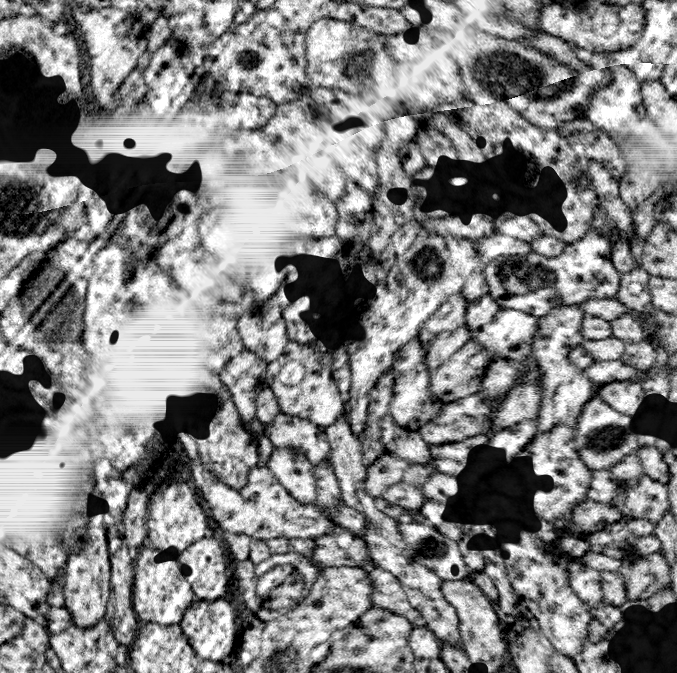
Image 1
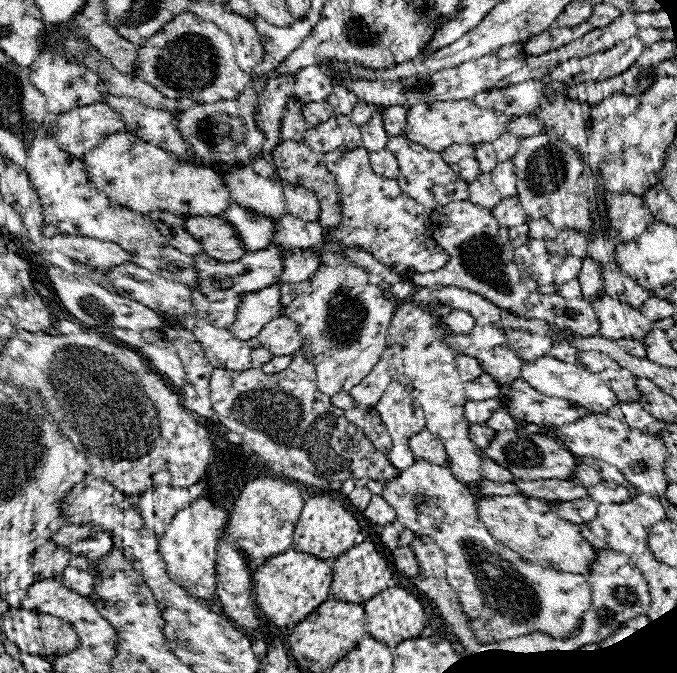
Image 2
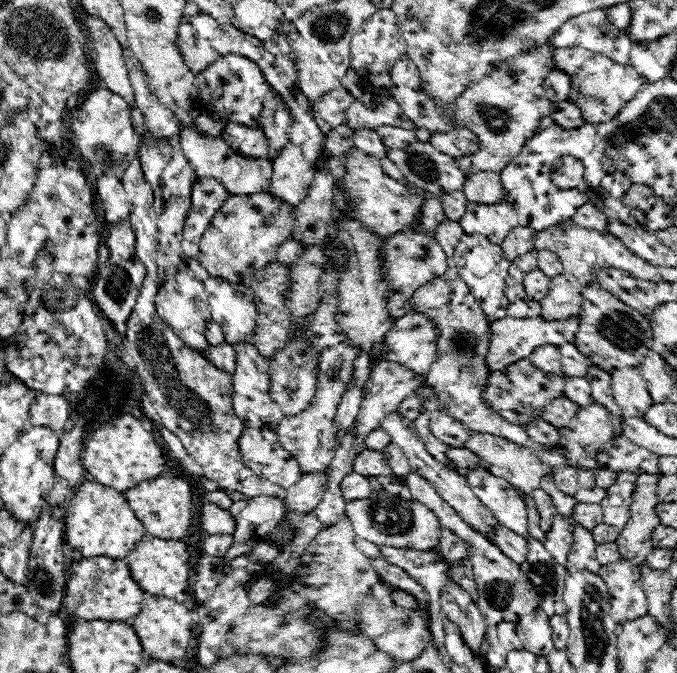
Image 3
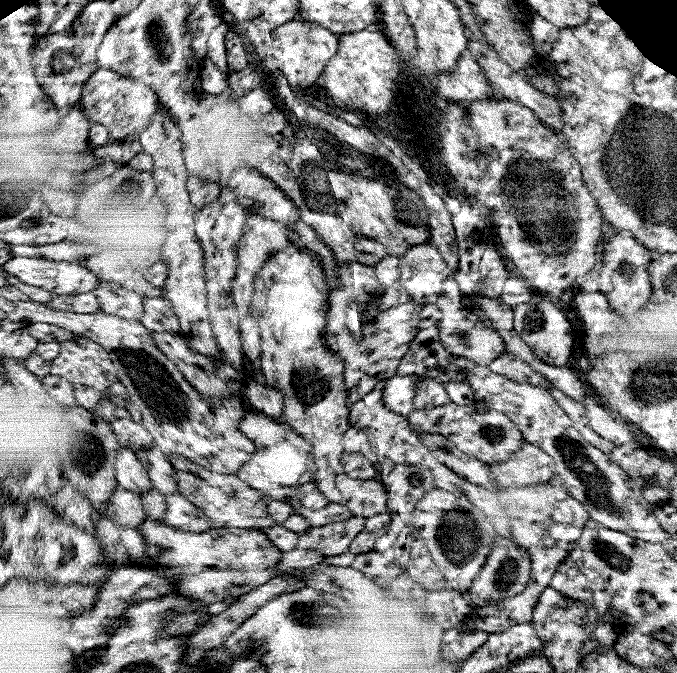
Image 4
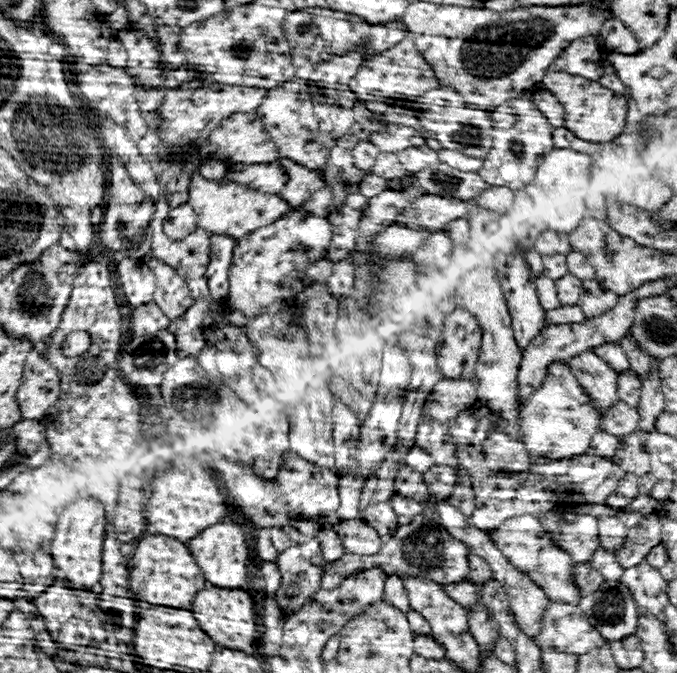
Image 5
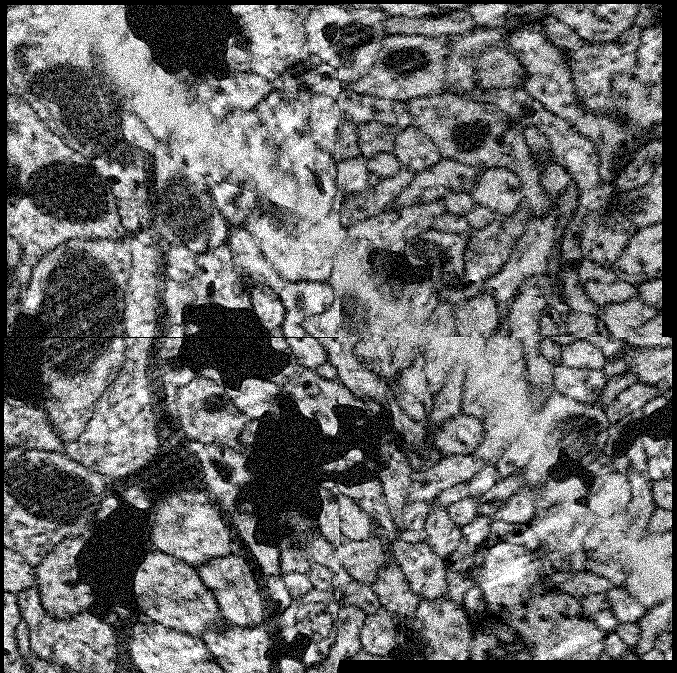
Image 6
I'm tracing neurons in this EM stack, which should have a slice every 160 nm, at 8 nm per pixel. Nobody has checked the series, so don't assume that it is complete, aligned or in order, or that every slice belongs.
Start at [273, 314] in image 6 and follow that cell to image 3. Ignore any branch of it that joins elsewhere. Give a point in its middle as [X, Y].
[207, 195]

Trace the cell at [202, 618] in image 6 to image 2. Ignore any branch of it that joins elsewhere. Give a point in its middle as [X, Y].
[291, 587]

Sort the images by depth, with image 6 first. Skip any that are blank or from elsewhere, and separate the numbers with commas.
6, 1, 5, 3, 4, 2

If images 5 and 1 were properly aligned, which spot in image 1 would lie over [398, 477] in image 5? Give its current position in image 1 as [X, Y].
[392, 493]

